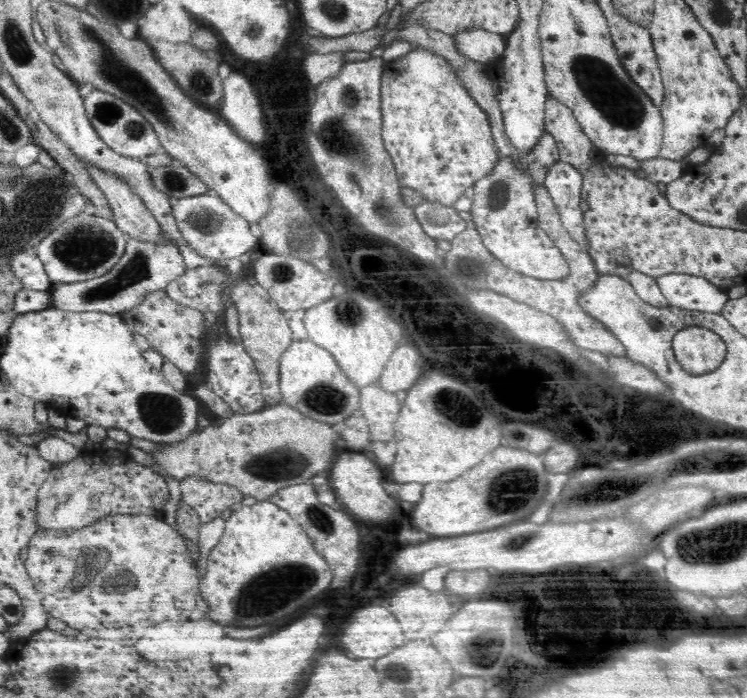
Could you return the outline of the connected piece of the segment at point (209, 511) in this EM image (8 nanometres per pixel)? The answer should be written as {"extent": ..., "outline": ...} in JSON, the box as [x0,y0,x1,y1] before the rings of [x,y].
{"extent":[181,477,244,524],"outline":[[[188,477],[181,482],[181,493],[183,501],[198,513],[202,524],[220,517],[226,509],[239,506],[244,498],[234,487],[196,477]]]}

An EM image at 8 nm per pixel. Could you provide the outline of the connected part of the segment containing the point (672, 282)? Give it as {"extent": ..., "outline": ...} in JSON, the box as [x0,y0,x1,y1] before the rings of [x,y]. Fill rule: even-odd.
{"extent":[655,273,730,314],"outline":[[[674,273],[655,279],[666,301],[687,311],[718,314],[730,298],[730,295],[702,277]]]}

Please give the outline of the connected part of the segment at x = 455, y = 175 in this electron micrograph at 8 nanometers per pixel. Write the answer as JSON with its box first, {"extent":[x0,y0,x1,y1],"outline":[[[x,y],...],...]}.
{"extent":[379,46,500,206],"outline":[[[416,46],[396,64],[384,66],[379,86],[382,115],[380,136],[394,163],[398,184],[407,193],[415,191],[421,194],[422,200],[454,206],[459,196],[469,193],[477,180],[494,170],[500,156],[488,115],[475,103],[446,58]]]}

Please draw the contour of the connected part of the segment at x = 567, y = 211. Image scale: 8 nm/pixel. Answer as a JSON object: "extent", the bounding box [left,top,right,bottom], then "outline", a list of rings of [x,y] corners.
{"extent":[543,162,585,248],"outline":[[[554,162],[546,172],[543,185],[562,219],[564,228],[580,246],[585,248],[582,211],[578,207],[582,200],[580,192],[582,175],[571,164]]]}

